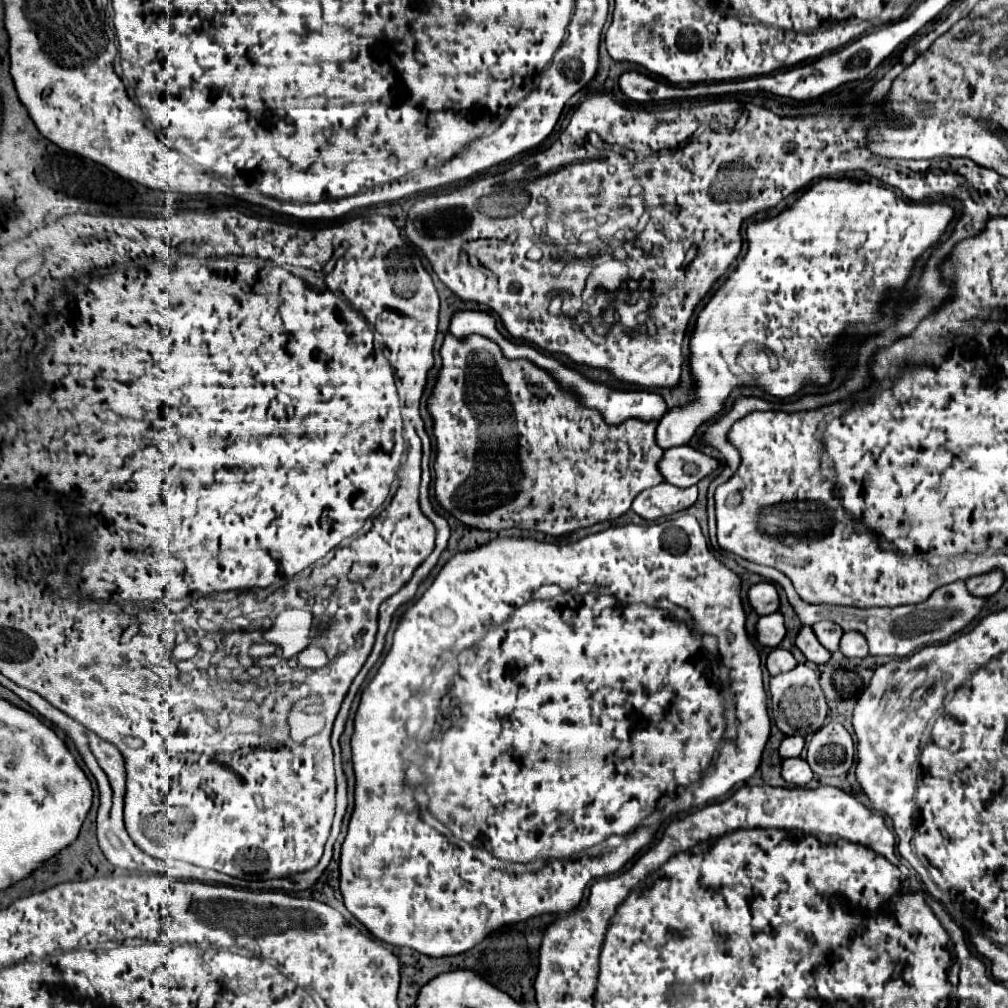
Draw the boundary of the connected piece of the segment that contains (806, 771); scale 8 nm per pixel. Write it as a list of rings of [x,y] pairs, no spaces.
[[[792,757],[792,759],[784,759],[782,761],[782,779],[786,783],[792,785],[806,785],[812,779],[812,769],[808,767],[808,763],[800,757]]]

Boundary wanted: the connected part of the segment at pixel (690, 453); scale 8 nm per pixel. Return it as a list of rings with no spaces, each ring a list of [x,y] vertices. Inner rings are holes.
[[[688,445],[666,449],[658,463],[664,483],[670,483],[674,487],[692,487],[708,473],[712,473],[716,467],[718,467],[716,459]]]

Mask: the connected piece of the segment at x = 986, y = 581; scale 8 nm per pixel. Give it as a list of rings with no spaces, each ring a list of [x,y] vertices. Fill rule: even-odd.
[[[992,571],[980,577],[970,577],[966,581],[966,589],[968,593],[974,593],[974,597],[990,597],[1000,589],[1002,581],[1004,581],[1002,571]]]

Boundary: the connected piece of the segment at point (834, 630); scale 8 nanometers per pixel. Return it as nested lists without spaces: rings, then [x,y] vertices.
[[[820,621],[820,623],[812,625],[812,629],[814,629],[818,641],[820,641],[830,653],[838,651],[838,643],[840,643],[840,637],[842,637],[842,633],[844,633],[844,631],[840,629],[840,625],[836,625],[836,623],[832,623],[832,621]]]

